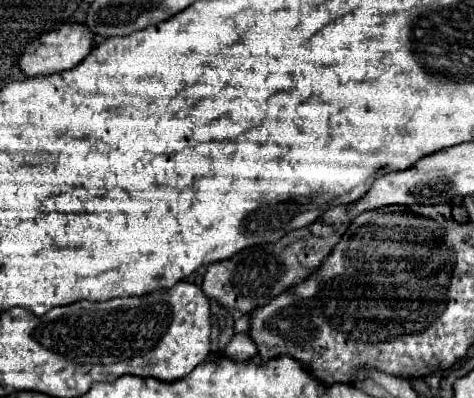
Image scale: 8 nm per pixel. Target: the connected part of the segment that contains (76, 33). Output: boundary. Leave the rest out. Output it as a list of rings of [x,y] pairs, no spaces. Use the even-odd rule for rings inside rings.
[[[73,22],[73,24],[63,24],[59,30],[47,32],[41,38],[37,38],[33,44],[29,44],[19,60],[21,70],[25,72],[25,76],[39,76],[39,74],[55,74],[55,72],[63,72],[69,70],[73,66],[77,66],[95,46],[95,34],[89,30],[89,26]]]

